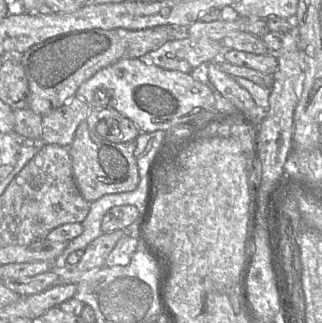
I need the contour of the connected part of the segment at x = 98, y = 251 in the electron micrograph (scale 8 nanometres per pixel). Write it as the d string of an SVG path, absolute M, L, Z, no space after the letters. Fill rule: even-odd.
M130 228L120 229L111 233L104 233L87 245L83 256L77 264L79 271L105 266L106 259L117 242L124 236L129 236Z

